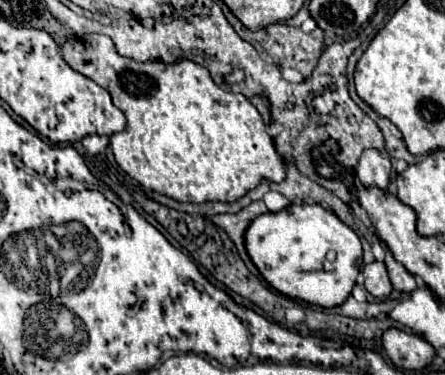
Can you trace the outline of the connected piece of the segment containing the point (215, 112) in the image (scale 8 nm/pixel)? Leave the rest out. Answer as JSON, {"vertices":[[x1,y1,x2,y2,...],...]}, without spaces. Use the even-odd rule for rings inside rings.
{"vertices":[[83,35,67,39,61,45,61,55,71,69,105,87,111,93,115,107,119,107,127,117,125,129,121,133,113,133,109,137,109,145,119,167,137,179,145,189,191,203,235,201,253,189,261,179,275,183,285,179,283,159,277,155,273,139,267,135,267,125,263,123,255,105,243,93,227,93,217,87,211,73,207,73,203,65,195,65,191,59,179,59,175,63,141,63,119,55,111,37,107,35]]}

